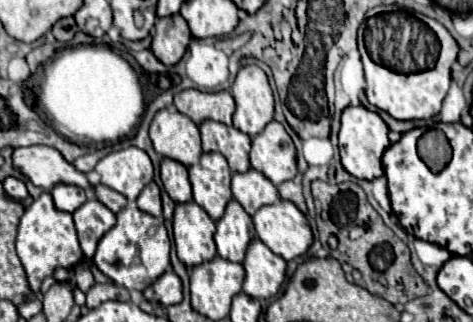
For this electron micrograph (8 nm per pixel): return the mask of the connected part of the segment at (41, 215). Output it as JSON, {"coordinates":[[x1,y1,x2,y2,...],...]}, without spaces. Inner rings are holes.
{"coordinates":[[43,192,25,208,17,230,17,256,27,272,29,286,37,286,37,288,47,276,53,276,57,268,73,270,83,260,73,218,69,212,61,212,53,206,49,192]]}

